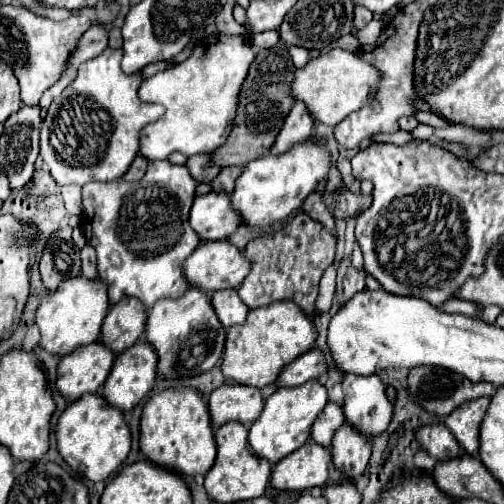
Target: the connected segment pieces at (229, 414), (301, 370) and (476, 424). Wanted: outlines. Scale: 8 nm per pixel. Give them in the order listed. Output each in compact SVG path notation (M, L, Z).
M223 384L211 392L211 422L215 428L223 426L225 422L241 422L251 426L261 410L263 410L263 396L259 388L243 386L243 384Z
M313 348L301 354L295 362L287 364L275 386L299 386L309 380L319 380L321 376L327 376L327 372L329 366L325 362L325 354L319 348Z
M483 396L459 406L459 410L453 410L445 418L445 426L453 432L463 450L469 454L475 454L479 450L479 428L487 408L489 408L489 398Z

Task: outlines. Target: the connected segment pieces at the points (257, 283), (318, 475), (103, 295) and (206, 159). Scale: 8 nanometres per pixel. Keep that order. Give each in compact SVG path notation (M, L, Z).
M305 212L295 214L281 230L269 232L251 240L245 248L245 256L251 260L251 272L239 286L239 296L249 308L267 306L275 300L293 300L309 318L315 318L315 300L319 292L319 280L329 264L335 260L335 238Z
M309 440L305 446L275 464L271 486L277 490L309 490L329 480L331 452Z
M75 276L67 278L59 284L55 292L47 292L41 298L41 304L35 314L35 322L41 330L39 344L51 352L51 354L67 354L75 350L81 344L91 344L99 340L99 330L103 324L103 318L109 310L109 298L107 298L107 284L101 278L85 278Z
M209 154L191 156L189 162L187 162L187 168L191 170L191 176L197 178L199 182L211 182L211 180L215 180L217 174L221 172L221 168L211 162L211 156L209 156Z

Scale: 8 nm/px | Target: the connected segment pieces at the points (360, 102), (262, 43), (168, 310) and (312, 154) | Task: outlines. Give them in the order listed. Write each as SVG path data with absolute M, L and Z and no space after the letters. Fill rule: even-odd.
M333 48L331 52L309 60L303 70L295 72L295 86L291 86L291 92L295 94L295 100L303 100L307 104L317 122L335 126L351 112L357 112L373 102L377 94L375 84L379 80L381 72L359 54L343 48Z
M267 30L267 32L263 32L263 34L255 34L255 36L251 36L251 44L255 46L255 48L273 48L277 42L279 42L279 32L277 30Z
M189 288L181 298L163 298L147 314L145 338L151 342L159 354L157 372L171 378L179 374L199 374L211 370L223 356L225 328L221 326L209 294L203 290Z
M307 140L295 144L285 154L267 154L263 158L251 160L235 182L231 202L249 226L273 224L297 212L303 206L305 198L315 192L317 184L329 176L331 168L331 152L327 150L325 140Z

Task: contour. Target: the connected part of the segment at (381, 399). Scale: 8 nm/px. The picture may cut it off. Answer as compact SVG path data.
M345 374L345 418L369 442L379 438L393 420L393 404L385 396L385 384L379 376Z

